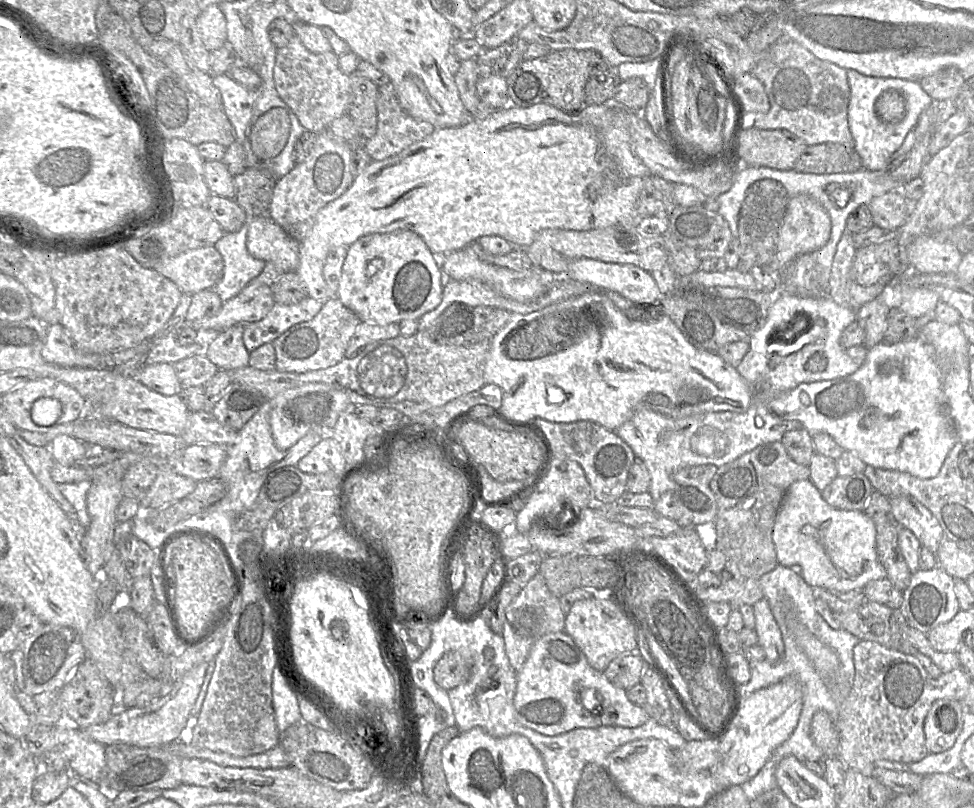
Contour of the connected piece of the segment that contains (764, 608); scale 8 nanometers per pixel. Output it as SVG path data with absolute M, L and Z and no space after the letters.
M764 597L753 605L755 631L758 645L765 652L766 660L777 663L784 657L785 647L780 628L773 616L768 600Z

